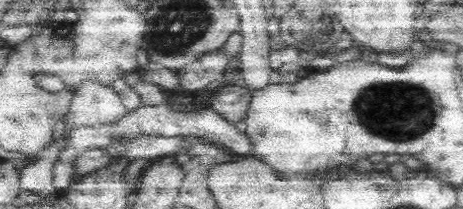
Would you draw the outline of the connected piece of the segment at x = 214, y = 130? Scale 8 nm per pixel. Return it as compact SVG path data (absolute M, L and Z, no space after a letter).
M169 101L157 106L141 105L131 112L127 112L117 123L109 125L99 125L86 127L71 134L72 138L65 146L64 152L59 156L59 161L53 168L53 184L58 190L65 190L70 187L78 177L75 174L77 170L78 159L89 152L89 150L105 150L117 147L118 145L127 145L136 140L141 134L147 136L156 136L162 138L174 138L179 136L193 136L193 138L203 138L211 144L229 150L235 157L251 156L251 145L245 133L240 133L235 126L224 120L215 110L210 107L193 106L186 109L185 106L178 106Z

